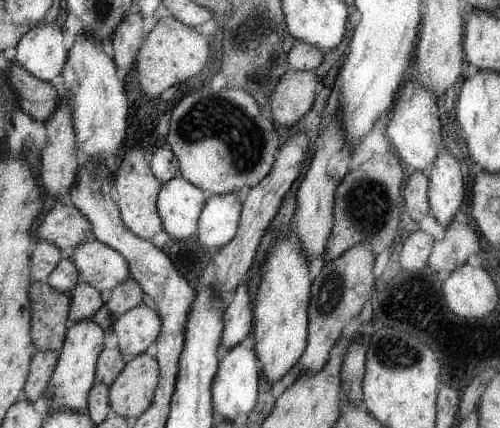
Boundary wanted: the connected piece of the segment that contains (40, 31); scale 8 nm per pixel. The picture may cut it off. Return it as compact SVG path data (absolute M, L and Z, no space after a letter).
M54 22L25 29L16 48L16 62L34 77L50 82L63 73L67 63L68 51L62 39L64 35Z

